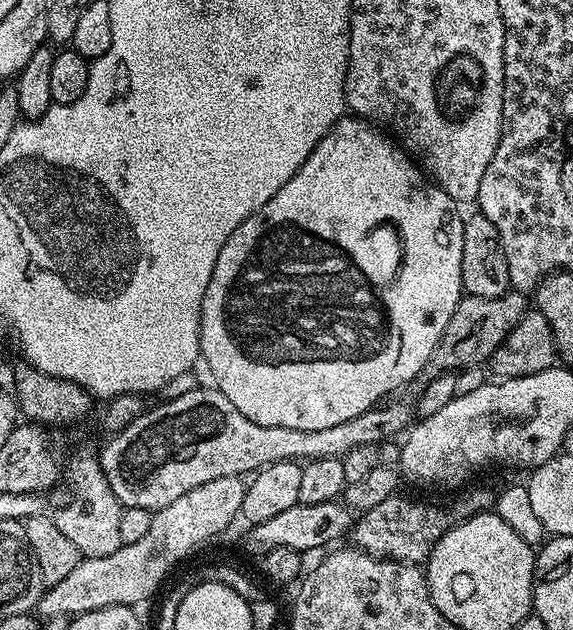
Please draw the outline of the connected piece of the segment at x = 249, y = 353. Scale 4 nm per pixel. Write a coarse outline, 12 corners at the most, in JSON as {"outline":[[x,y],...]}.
{"outline":[[343,116],[201,301],[212,385],[335,428],[427,364],[463,214]]}

